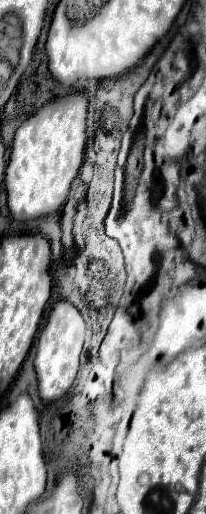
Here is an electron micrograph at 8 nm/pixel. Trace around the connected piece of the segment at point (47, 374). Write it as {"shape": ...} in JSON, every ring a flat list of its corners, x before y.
{"shape":[[66,300,56,302,56,306,52,308,48,316,46,326,42,328,38,336,38,344,36,344,38,350,34,358,34,368,38,376,38,392,44,402,54,402,70,390,78,372,78,358,84,346,84,336,86,336,86,326,80,312]]}

